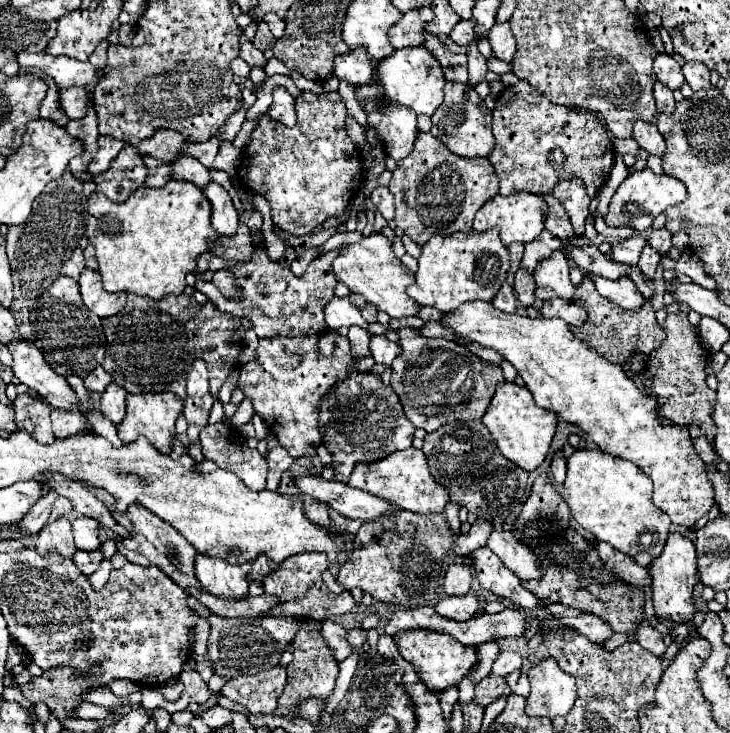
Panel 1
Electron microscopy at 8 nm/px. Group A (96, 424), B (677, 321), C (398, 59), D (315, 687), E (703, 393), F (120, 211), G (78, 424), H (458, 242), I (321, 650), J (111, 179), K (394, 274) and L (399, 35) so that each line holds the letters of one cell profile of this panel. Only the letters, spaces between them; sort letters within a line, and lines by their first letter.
A
B E
C
D I
F
G
H
J
K
L

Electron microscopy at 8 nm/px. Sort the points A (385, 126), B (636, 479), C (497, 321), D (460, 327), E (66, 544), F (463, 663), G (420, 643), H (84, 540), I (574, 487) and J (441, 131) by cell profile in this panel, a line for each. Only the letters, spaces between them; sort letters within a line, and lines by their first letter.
A
B I
C D
E
F G
H
J

